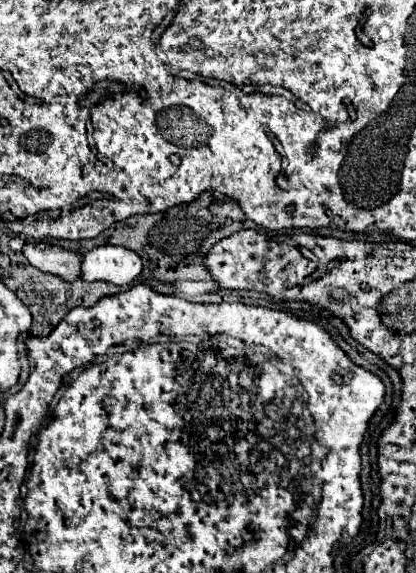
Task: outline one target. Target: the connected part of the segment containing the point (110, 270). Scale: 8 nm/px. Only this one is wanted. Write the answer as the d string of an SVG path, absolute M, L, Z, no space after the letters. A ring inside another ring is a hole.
M101 245L85 253L81 279L129 285L141 273L141 269L143 265L135 251L119 245Z

